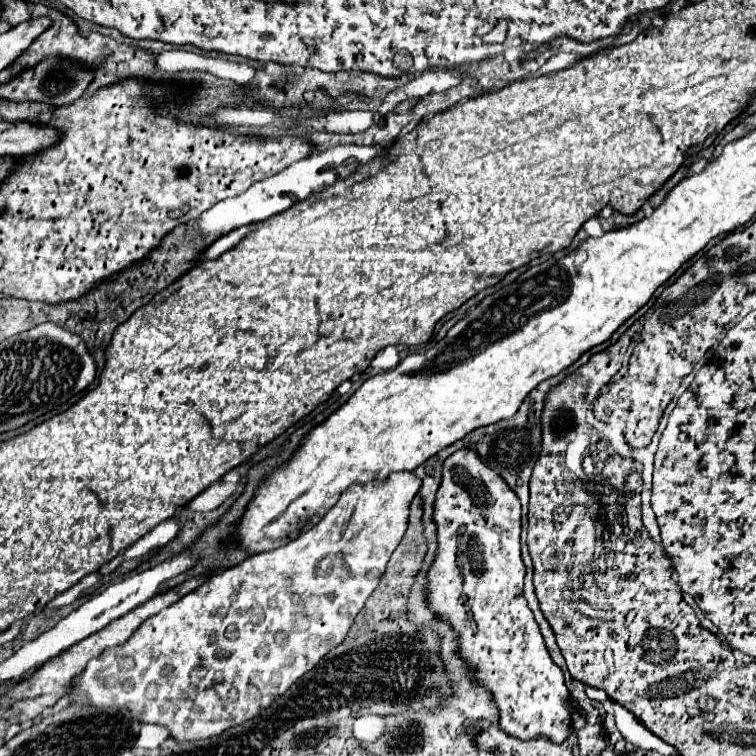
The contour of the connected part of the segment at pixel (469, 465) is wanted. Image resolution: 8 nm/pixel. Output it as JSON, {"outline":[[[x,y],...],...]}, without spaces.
{"outline":[[[461,449],[453,453],[443,463],[443,479],[435,501],[435,523],[439,537],[439,551],[435,563],[427,575],[427,595],[431,609],[445,621],[449,621],[459,633],[459,653],[473,669],[473,677],[479,685],[493,691],[495,703],[499,707],[499,725],[509,735],[519,739],[533,739],[545,735],[551,741],[561,743],[569,735],[571,715],[567,705],[575,705],[561,669],[553,663],[547,653],[545,641],[533,619],[527,599],[523,597],[523,575],[525,565],[519,549],[521,531],[521,505],[517,495],[507,487],[507,483],[493,473],[477,453]]]}

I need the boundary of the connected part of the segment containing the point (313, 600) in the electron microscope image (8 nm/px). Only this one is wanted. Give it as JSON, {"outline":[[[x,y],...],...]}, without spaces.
{"outline":[[[397,471],[397,473],[391,473],[385,481],[371,481],[371,483],[349,487],[341,495],[337,505],[333,505],[327,511],[327,515],[319,521],[319,525],[315,525],[313,529],[309,529],[307,533],[299,535],[297,539],[293,539],[291,543],[287,543],[279,549],[247,557],[243,563],[219,571],[217,575],[209,577],[199,589],[195,589],[193,593],[189,593],[183,599],[179,599],[177,603],[173,603],[171,607],[167,607],[161,613],[147,619],[139,627],[139,631],[135,631],[135,635],[131,635],[131,639],[127,643],[123,643],[119,647],[111,647],[101,657],[93,659],[87,665],[87,669],[79,675],[79,679],[73,681],[73,689],[67,695],[69,703],[79,705],[79,707],[125,707],[141,723],[157,723],[157,725],[169,727],[171,737],[177,741],[199,741],[199,739],[215,737],[229,727],[243,725],[245,721],[253,719],[255,715],[259,715],[259,711],[267,709],[279,695],[283,695],[299,677],[303,677],[307,671],[311,671],[319,663],[321,657],[325,657],[333,647],[337,647],[345,639],[349,627],[353,625],[355,615],[363,609],[365,601],[375,591],[381,575],[385,573],[385,565],[387,565],[391,553],[395,551],[395,547],[401,543],[401,539],[405,535],[407,519],[409,519],[409,505],[411,505],[413,497],[417,495],[419,487],[421,487],[421,479],[413,471]]]}

